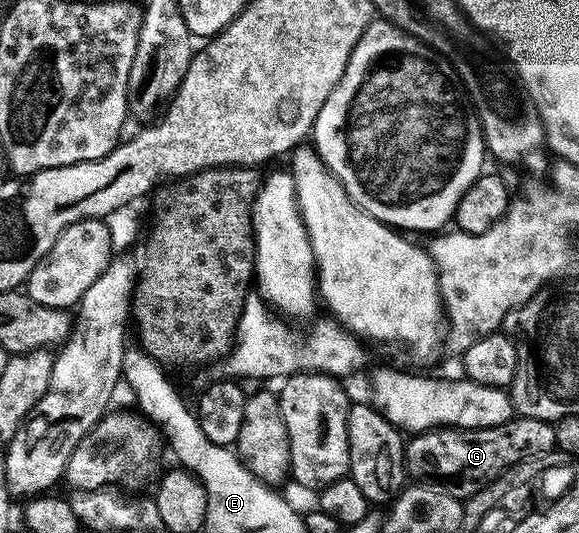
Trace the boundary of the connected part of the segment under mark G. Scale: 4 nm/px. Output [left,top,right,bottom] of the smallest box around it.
[405,415,556,502]

